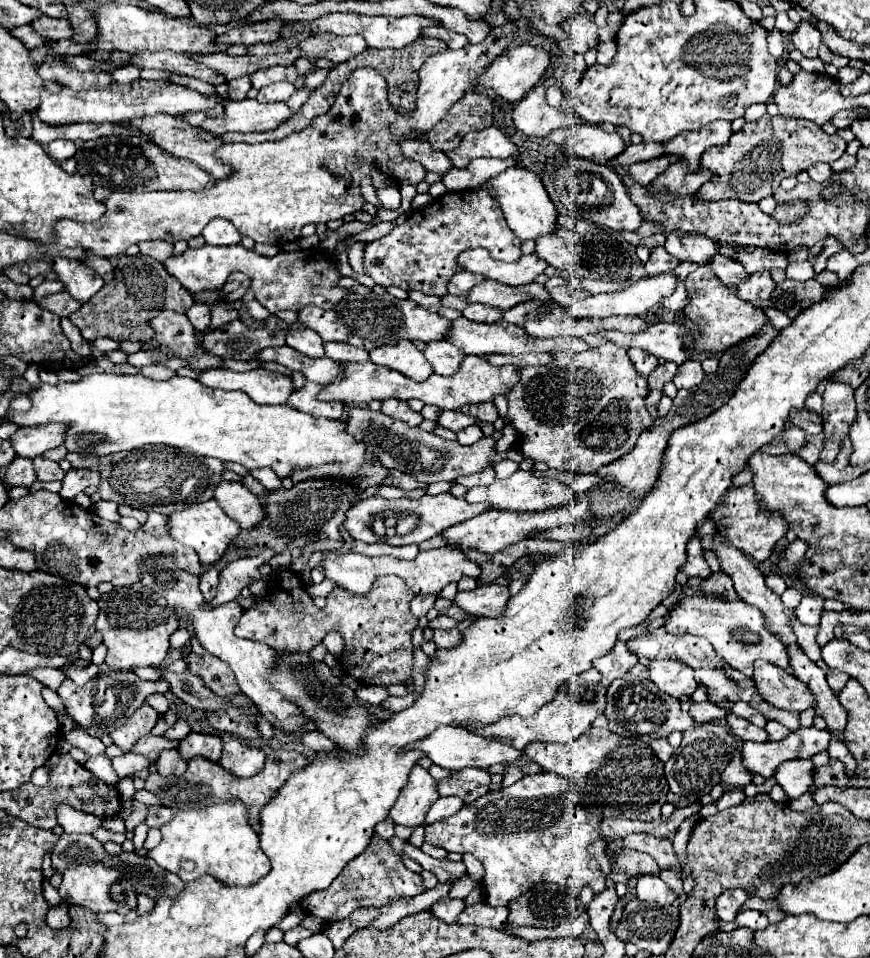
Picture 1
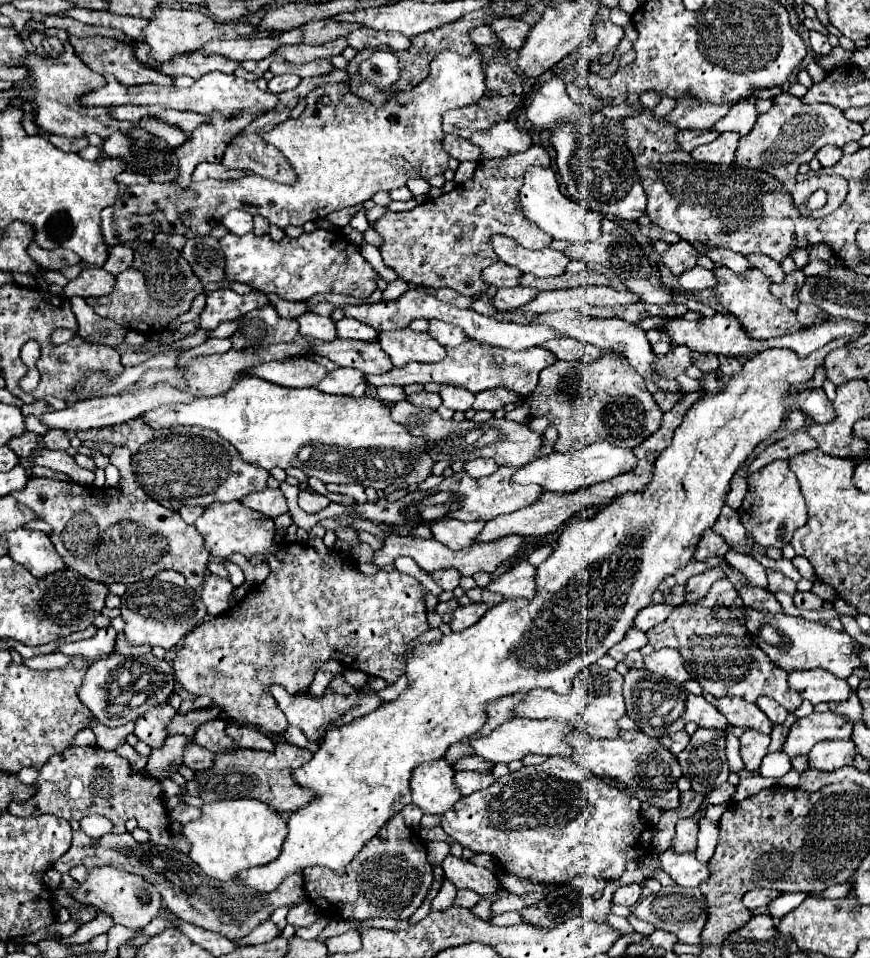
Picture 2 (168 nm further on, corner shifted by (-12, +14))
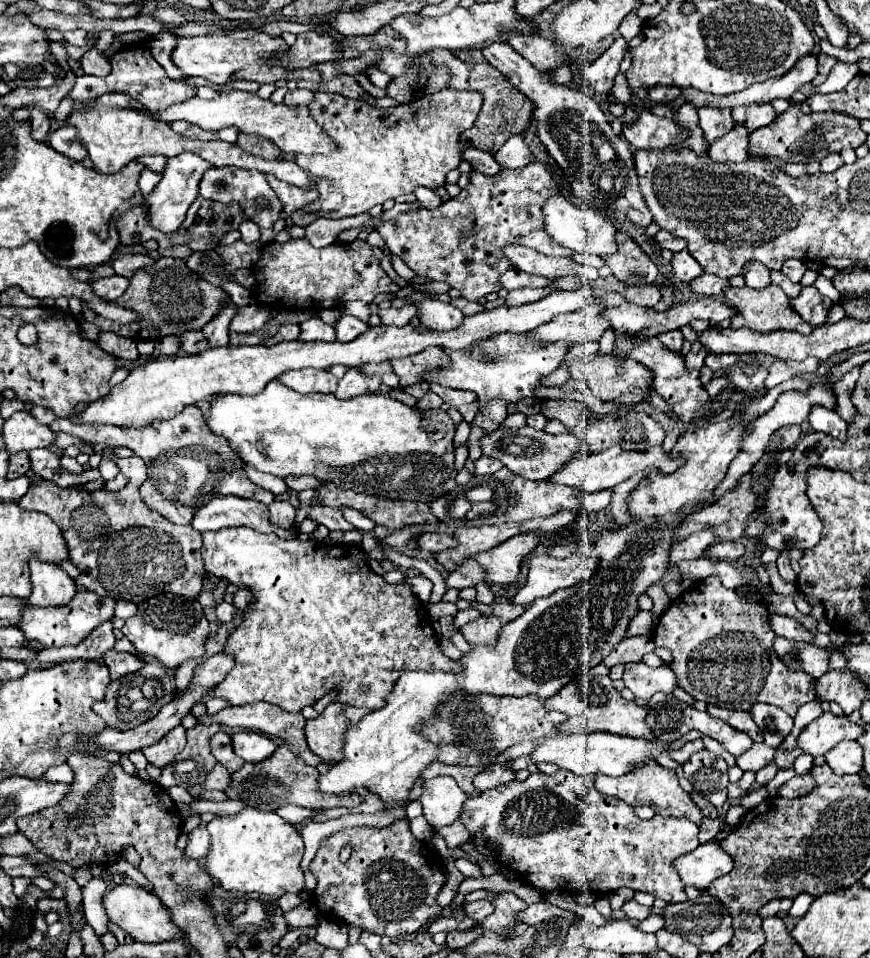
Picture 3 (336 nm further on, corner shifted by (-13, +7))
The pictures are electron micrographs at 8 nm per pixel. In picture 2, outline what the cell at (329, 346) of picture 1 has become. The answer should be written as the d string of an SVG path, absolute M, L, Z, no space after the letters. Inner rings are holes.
M343 318L336 323L336 334L341 339L363 340L373 342L377 340L377 330L371 326L355 320L355 318Z

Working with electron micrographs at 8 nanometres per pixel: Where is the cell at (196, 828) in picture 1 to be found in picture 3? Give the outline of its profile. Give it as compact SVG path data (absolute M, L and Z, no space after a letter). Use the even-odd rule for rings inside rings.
M252 807L242 813L230 817L216 817L210 823L210 839L212 849L206 855L206 867L210 875L218 877L226 891L242 891L242 893L264 893L282 897L284 893L300 893L304 889L304 871L300 869L300 861L304 855L304 843L294 825L284 821L274 811L256 811Z

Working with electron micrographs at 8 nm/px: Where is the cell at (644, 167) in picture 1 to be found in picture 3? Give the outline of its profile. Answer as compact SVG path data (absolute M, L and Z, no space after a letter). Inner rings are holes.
M702 107L702 109L698 109L698 115L700 115L700 127L702 127L708 143L714 143L718 137L726 135L736 125L736 121L732 117L732 109Z

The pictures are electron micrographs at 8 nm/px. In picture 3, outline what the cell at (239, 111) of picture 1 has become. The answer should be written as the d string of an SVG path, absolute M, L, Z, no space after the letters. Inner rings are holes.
M180 153L172 159L168 159L166 169L162 173L162 181L158 183L158 187L146 197L146 211L148 211L148 221L150 225L154 225L154 229L162 231L162 233L174 233L178 231L178 227L182 225L182 221L186 219L186 213L190 209L190 205L194 203L194 199L198 197L198 185L200 179L212 165L201 159L194 153Z

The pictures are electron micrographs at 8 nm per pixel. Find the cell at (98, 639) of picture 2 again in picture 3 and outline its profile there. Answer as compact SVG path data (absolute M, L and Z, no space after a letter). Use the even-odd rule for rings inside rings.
M108 651L102 661L106 663L106 667L110 669L110 677L112 679L118 679L122 675L128 675L128 673L136 673L138 669L144 667L144 661L138 659L136 655L132 653L118 653L118 651Z

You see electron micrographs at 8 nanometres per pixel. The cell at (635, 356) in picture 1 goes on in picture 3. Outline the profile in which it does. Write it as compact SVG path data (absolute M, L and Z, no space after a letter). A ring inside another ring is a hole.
M680 331L662 333L662 335L658 335L658 339L660 339L662 345L666 345L666 347L672 349L672 351L680 351L680 349L682 349L682 343L684 343L684 337L682 337Z

